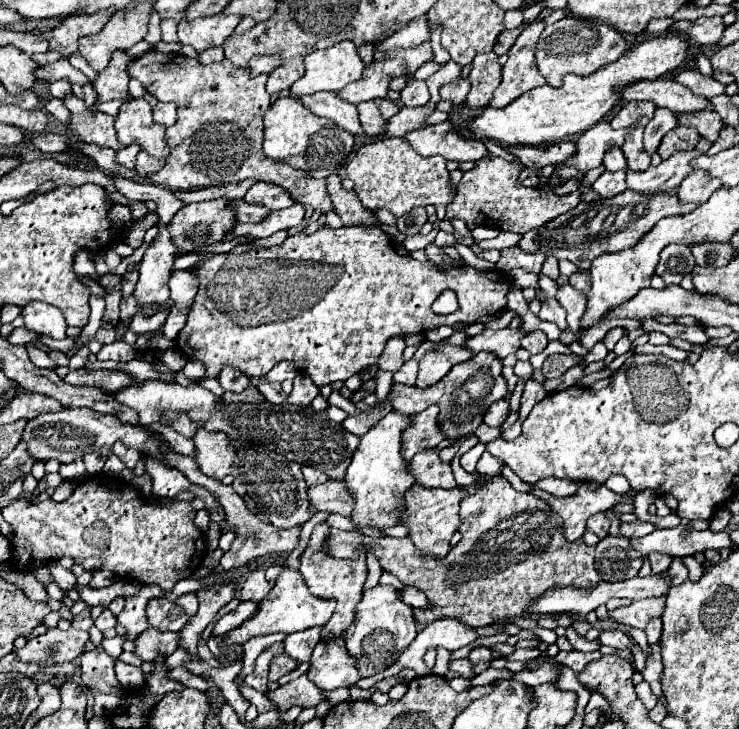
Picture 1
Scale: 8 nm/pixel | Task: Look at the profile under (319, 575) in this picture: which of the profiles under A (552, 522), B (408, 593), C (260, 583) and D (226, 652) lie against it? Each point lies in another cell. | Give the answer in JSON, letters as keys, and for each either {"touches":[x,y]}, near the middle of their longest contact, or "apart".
{"A":{"touches":[335,556]},"B":"apart","C":"apart","D":{"touches":[317,596]}}

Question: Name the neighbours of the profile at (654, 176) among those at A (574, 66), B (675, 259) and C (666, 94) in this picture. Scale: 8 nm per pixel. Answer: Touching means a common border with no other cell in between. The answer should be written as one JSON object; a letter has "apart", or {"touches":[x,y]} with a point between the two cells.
{"A":"apart","B":"apart","C":"apart"}

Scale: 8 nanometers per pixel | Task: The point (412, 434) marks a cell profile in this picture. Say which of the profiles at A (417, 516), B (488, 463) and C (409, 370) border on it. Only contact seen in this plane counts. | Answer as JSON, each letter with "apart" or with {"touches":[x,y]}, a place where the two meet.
{"A":"apart","B":"apart","C":"apart"}

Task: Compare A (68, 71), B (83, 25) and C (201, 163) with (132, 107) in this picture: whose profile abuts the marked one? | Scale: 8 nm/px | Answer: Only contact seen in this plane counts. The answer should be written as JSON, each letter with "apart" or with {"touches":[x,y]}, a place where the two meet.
{"A":"apart","B":"apart","C":{"touches":[166,144]}}

